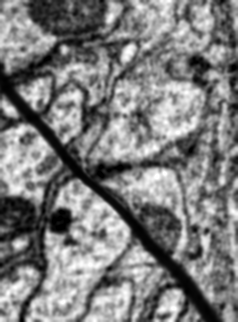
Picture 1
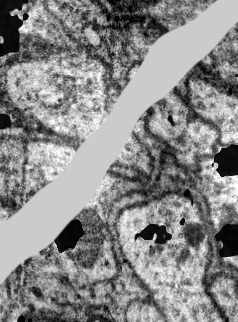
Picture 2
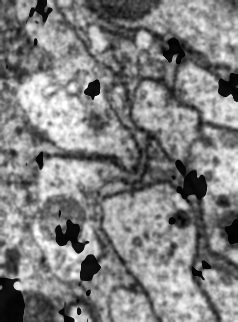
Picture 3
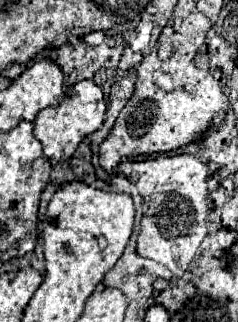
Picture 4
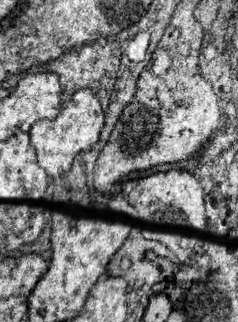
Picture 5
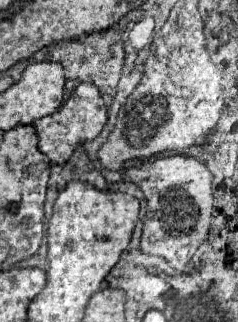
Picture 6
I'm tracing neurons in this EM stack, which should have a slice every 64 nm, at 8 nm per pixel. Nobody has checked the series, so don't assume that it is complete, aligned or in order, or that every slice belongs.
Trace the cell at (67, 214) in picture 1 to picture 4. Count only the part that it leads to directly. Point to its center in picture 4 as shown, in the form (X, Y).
(85, 231)

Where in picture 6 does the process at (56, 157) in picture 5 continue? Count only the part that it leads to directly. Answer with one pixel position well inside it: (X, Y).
(83, 117)

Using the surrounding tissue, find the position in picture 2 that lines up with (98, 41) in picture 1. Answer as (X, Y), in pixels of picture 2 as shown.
(118, 21)

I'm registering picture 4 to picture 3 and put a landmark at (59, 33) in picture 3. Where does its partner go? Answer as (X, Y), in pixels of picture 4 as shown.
(178, 33)

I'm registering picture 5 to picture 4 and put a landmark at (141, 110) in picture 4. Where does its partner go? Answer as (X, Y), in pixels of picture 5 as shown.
(138, 122)

